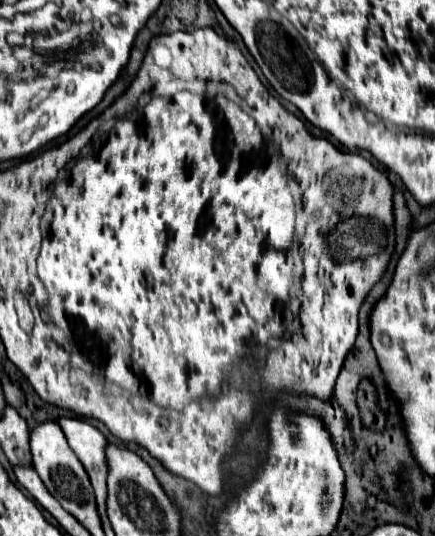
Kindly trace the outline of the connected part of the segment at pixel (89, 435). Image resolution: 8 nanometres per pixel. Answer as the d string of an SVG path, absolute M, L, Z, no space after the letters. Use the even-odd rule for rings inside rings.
M59 419L59 425L71 449L75 451L75 455L91 477L97 505L99 501L107 501L107 439L93 425L81 419Z

